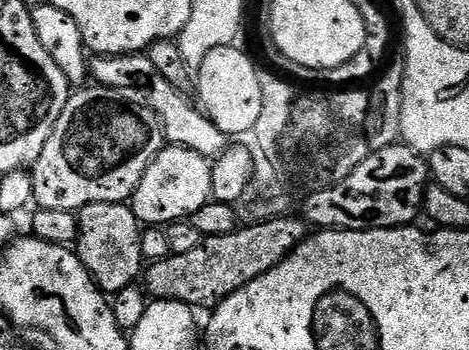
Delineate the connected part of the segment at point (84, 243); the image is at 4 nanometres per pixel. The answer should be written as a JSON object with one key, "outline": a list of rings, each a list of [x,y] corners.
{"outline":[[[97,202],[85,206],[77,215],[77,251],[98,287],[109,296],[132,287],[136,281],[134,279],[144,271],[145,261],[141,254],[141,225],[130,203]]]}

